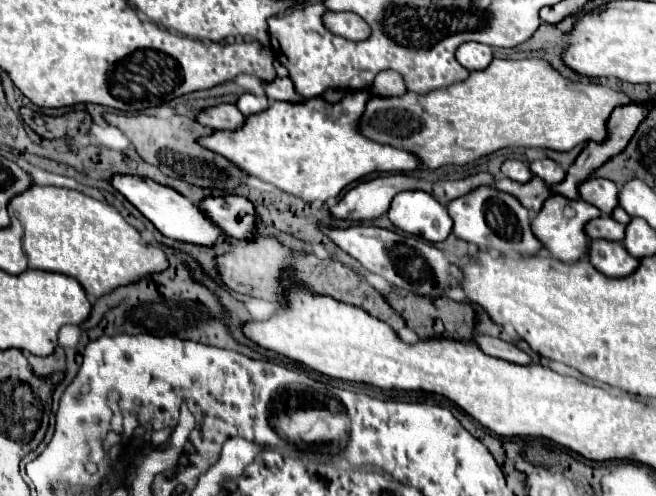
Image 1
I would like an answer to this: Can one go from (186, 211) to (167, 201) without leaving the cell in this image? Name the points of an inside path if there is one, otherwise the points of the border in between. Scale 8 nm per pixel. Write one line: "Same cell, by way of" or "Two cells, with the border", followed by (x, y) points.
Same cell, by way of (174, 213)

